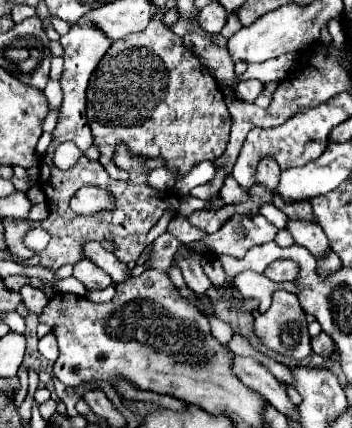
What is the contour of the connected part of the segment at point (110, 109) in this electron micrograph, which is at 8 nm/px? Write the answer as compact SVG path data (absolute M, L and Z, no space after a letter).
M152 19L150 25L144 31L140 31L140 33L132 33L132 35L126 35L126 37L114 41L112 47L106 51L106 55L102 57L102 61L98 63L96 71L90 77L90 85L88 85L88 123L90 123L92 135L94 135L94 145L100 151L100 159L98 161L102 163L102 167L108 171L108 175L112 179L124 179L124 175L126 175L126 171L122 171L114 163L114 149L116 149L118 143L124 143L134 157L162 159L166 169L174 171L176 177L184 177L200 161L204 161L204 159L218 159L226 151L226 141L230 137L230 127L232 127L230 111L228 111L228 107L224 103L224 93L222 93L222 87L218 85L218 81L212 77L210 69L206 69L206 65L202 65L202 61L198 61L198 57L194 57L194 53L190 53L190 49L186 49L186 45L182 45L182 39L176 33L172 33L172 29L166 27L160 19Z

